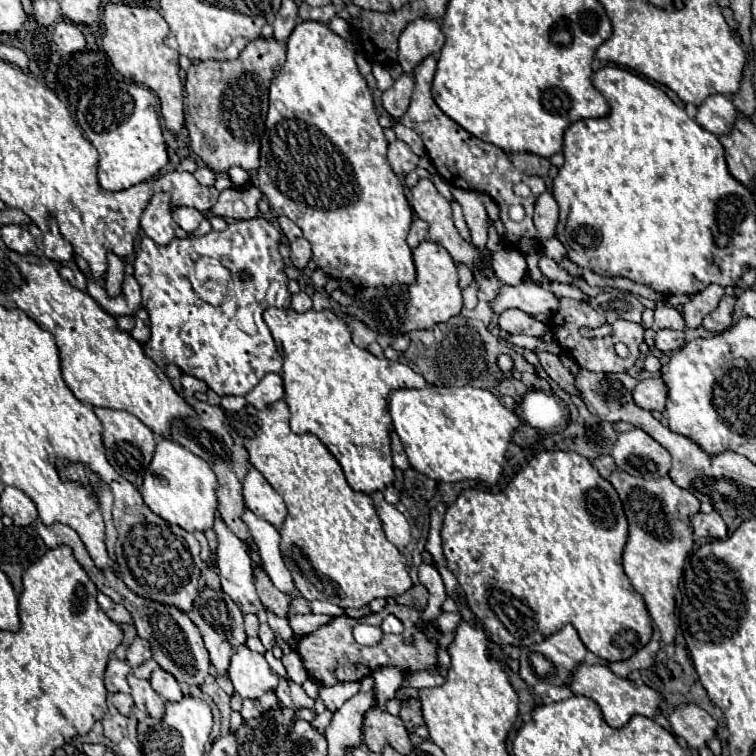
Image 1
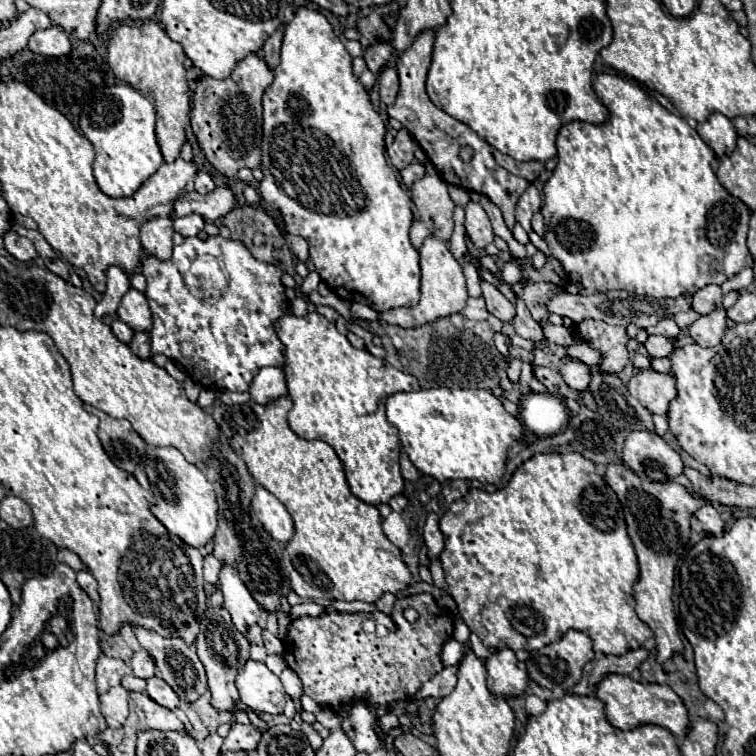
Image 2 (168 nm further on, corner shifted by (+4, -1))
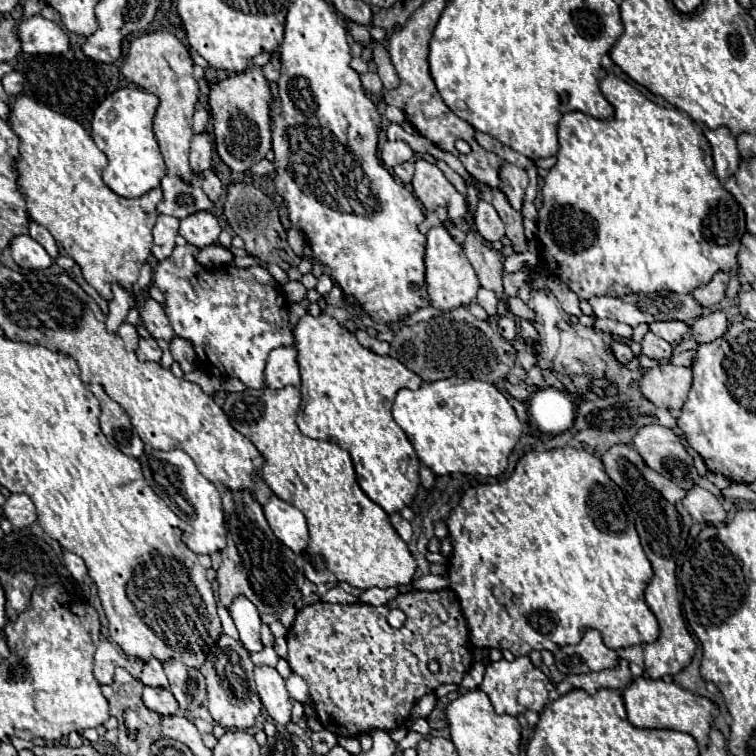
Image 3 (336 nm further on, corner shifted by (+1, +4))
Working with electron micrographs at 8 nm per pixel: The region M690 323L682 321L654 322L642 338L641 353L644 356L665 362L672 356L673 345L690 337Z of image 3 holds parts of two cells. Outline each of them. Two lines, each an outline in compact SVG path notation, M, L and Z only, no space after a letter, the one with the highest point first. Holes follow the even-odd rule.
M682 321L654 322L649 325L649 330L657 337L668 341L672 346L686 340L691 334L690 323Z
M648 330L642 338L641 353L644 356L656 359L658 362L665 362L672 356L673 346L668 341L657 337L655 333Z

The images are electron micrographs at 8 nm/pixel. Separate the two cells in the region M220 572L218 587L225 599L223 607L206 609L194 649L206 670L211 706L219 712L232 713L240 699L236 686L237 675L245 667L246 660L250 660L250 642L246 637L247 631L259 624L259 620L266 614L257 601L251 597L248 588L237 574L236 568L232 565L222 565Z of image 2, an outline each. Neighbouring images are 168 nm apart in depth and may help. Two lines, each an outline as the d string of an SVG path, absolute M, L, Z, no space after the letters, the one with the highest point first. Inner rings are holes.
M222 565L218 587L223 593L223 607L229 612L233 624L241 634L246 635L249 628L259 624L266 616L265 611L245 587L237 569L232 565Z
M208 607L206 609L194 649L206 670L211 706L219 712L232 713L240 699L236 686L237 675L245 667L246 660L250 660L250 642L246 635L241 634L235 628L225 607Z

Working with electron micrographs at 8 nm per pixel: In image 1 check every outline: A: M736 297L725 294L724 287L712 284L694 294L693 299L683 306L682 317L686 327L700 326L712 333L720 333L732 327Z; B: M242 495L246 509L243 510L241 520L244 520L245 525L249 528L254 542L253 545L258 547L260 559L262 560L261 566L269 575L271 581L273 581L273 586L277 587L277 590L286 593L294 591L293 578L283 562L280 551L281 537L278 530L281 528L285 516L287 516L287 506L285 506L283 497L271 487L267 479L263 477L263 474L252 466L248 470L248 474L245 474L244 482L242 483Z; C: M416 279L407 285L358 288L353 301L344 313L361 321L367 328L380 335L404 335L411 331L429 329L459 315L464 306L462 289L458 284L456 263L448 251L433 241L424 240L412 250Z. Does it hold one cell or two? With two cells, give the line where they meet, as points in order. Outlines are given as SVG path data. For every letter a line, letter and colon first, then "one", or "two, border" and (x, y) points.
A: two, border (725, 295), (718, 301), (716, 307), (701, 321), (702, 325)
B: two, border (246, 508), (249, 508), (278, 529)
C: one

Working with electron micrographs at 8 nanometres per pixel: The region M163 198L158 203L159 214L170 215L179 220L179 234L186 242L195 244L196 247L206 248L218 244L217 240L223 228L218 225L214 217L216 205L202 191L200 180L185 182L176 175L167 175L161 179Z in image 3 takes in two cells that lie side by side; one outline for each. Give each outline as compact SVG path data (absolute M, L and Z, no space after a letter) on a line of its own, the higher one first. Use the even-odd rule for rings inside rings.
M176 175L161 179L163 198L158 203L159 214L185 219L196 211L214 211L216 205L202 191L200 180L185 182Z
M196 211L185 219L180 219L179 234L186 242L199 248L218 244L217 240L223 225L218 225L218 219L214 214L214 211Z

